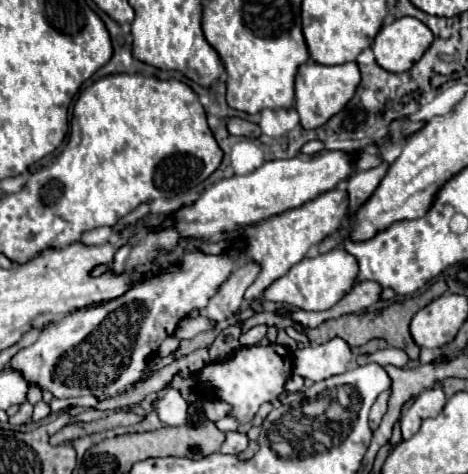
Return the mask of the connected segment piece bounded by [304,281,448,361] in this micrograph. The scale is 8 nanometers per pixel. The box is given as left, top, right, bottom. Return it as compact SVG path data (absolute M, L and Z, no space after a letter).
M436 281L434 285L430 285L428 291L424 291L422 295L416 295L416 297L410 297L410 299L404 299L400 303L394 303L390 305L388 309L380 311L380 313L360 313L360 315L344 315L340 319L330 319L328 323L322 323L320 327L316 329L304 329L304 333L308 335L308 339L312 343L328 343L330 339L334 337L340 337L344 339L350 347L360 347L364 343L368 343L370 339L384 339L390 347L396 347L396 349L402 349L406 351L406 355L412 359L412 361L418 361L420 357L420 347L414 343L412 335L410 335L410 321L412 317L422 309L426 307L430 301L434 301L436 297L444 295L448 291L448 285L444 281Z

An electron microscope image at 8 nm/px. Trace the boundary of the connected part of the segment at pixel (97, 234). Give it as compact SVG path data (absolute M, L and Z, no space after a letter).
M98 227L98 229L86 231L82 235L82 243L86 243L86 245L100 245L100 243L110 241L112 235L114 235L114 229L112 227Z

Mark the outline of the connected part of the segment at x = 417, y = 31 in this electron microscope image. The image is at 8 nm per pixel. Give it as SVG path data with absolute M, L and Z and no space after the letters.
M400 17L382 27L374 39L376 63L390 73L404 73L434 41L432 31L414 17Z

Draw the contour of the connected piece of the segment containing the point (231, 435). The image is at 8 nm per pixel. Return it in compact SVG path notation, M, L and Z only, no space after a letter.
M228 431L226 433L226 441L222 445L222 453L230 453L230 455L238 455L240 451L244 451L248 447L248 435L238 433L238 431Z

